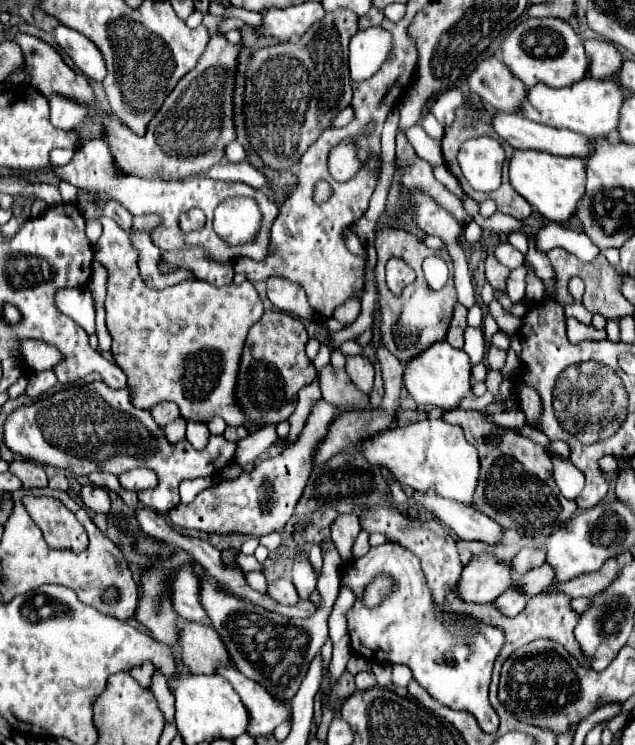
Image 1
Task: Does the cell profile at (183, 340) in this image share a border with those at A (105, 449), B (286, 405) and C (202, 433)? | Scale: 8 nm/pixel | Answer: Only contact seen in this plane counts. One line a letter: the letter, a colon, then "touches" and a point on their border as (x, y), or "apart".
A: touches (132, 403)
B: touches (239, 372)
C: touches (197, 421)

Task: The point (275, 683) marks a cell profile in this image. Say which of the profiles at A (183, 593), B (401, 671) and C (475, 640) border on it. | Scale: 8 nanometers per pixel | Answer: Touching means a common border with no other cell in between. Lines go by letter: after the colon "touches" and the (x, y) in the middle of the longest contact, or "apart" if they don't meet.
A: touches (200, 594)
B: apart
C: touches (339, 577)

